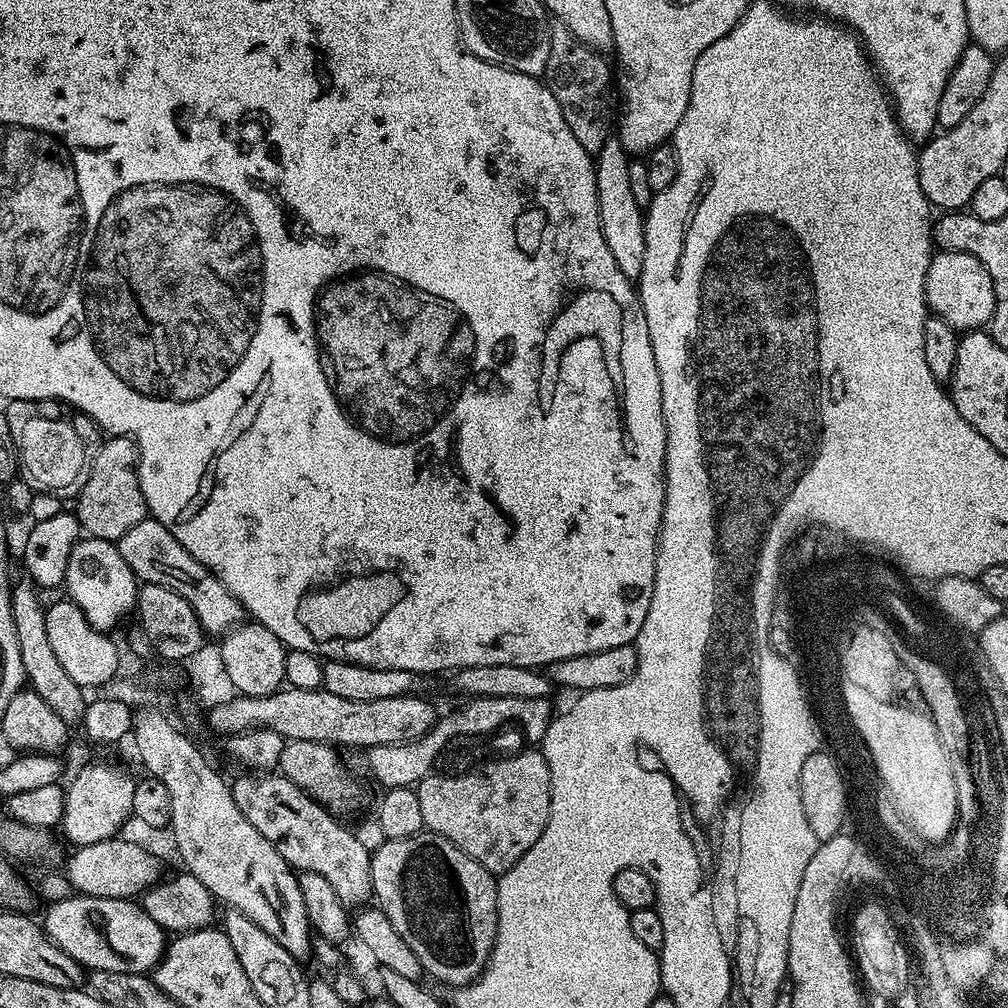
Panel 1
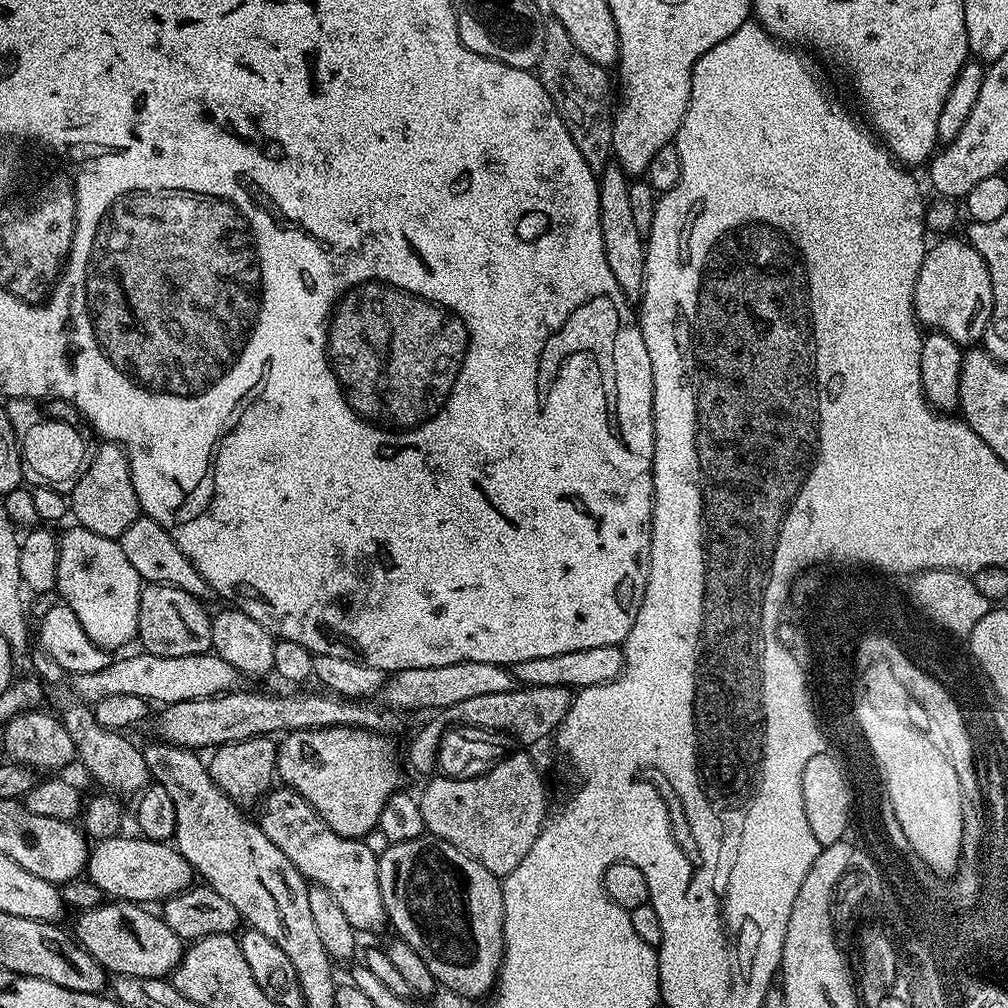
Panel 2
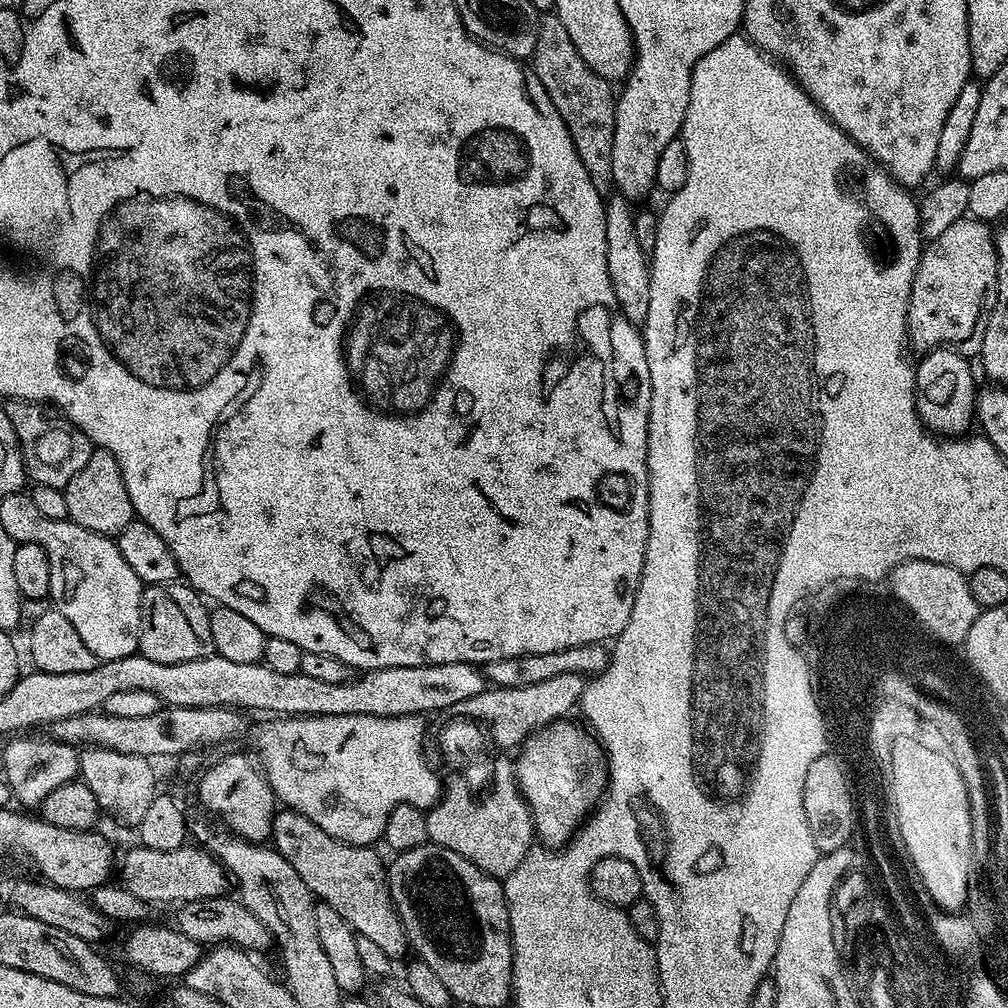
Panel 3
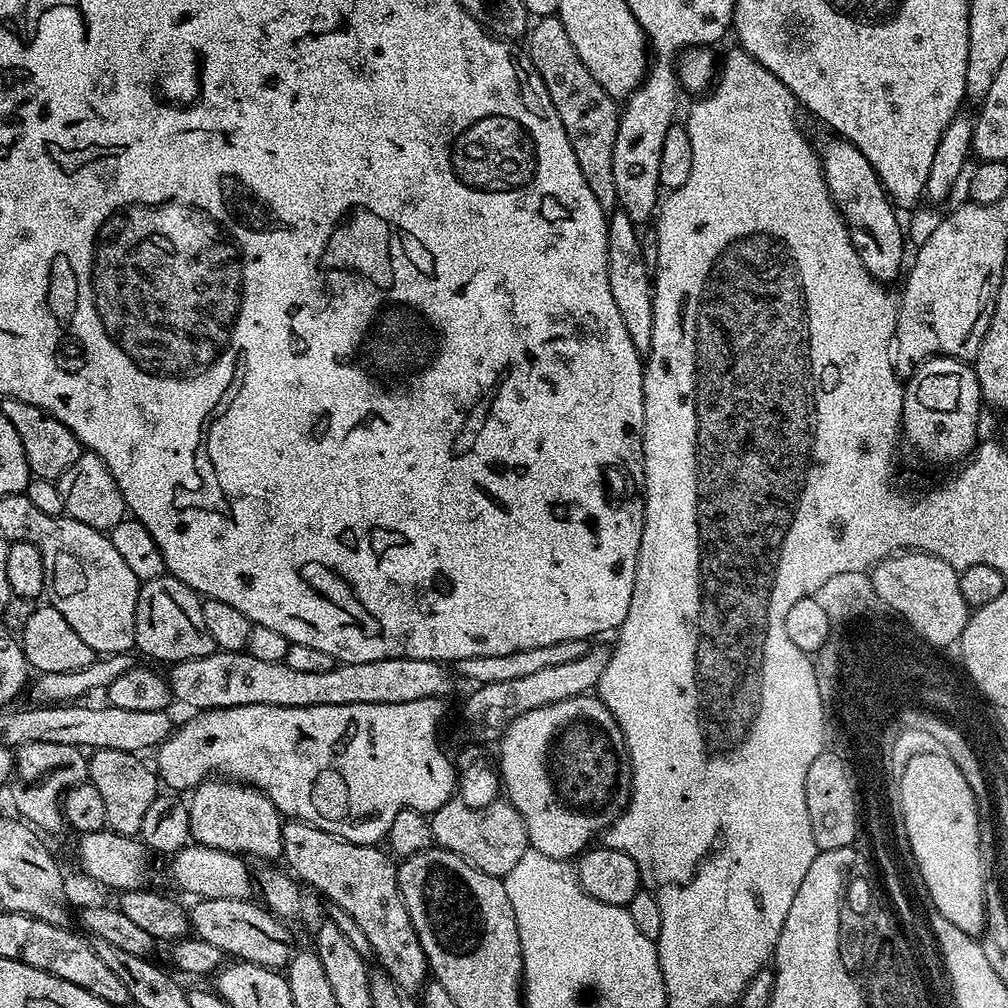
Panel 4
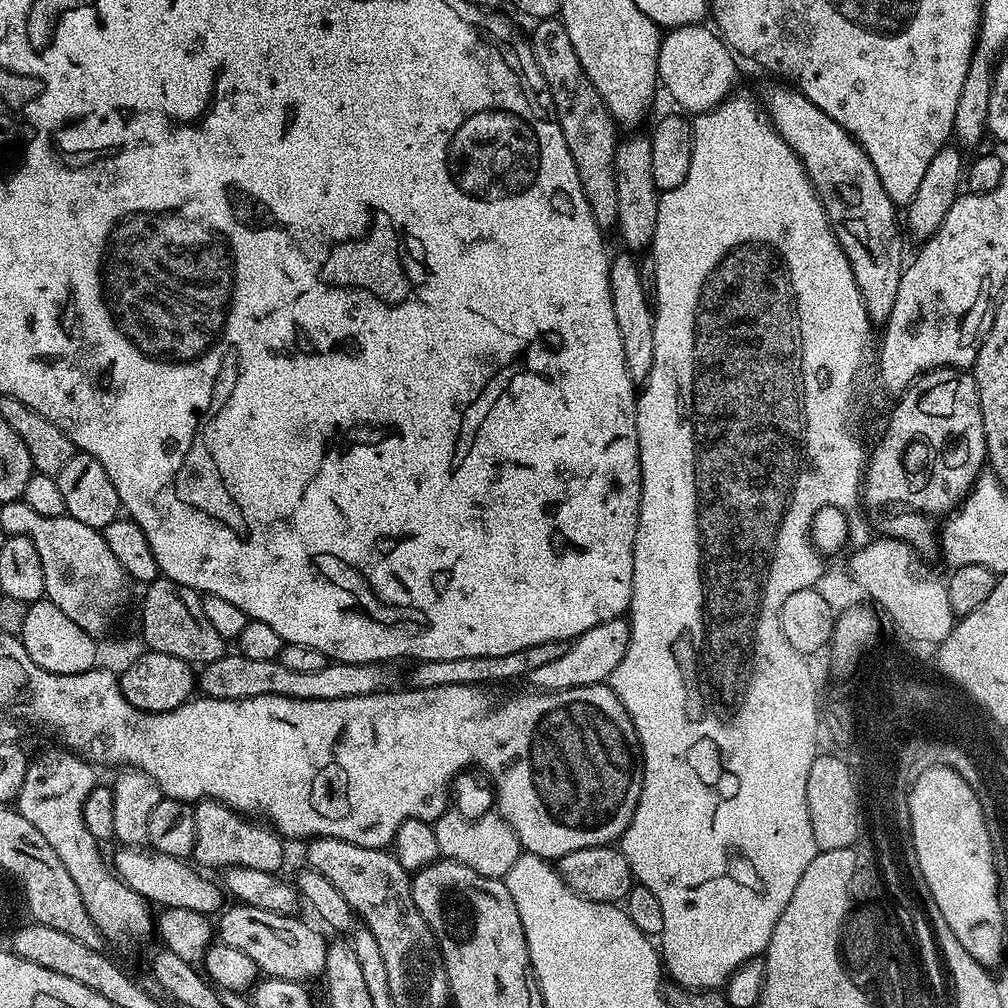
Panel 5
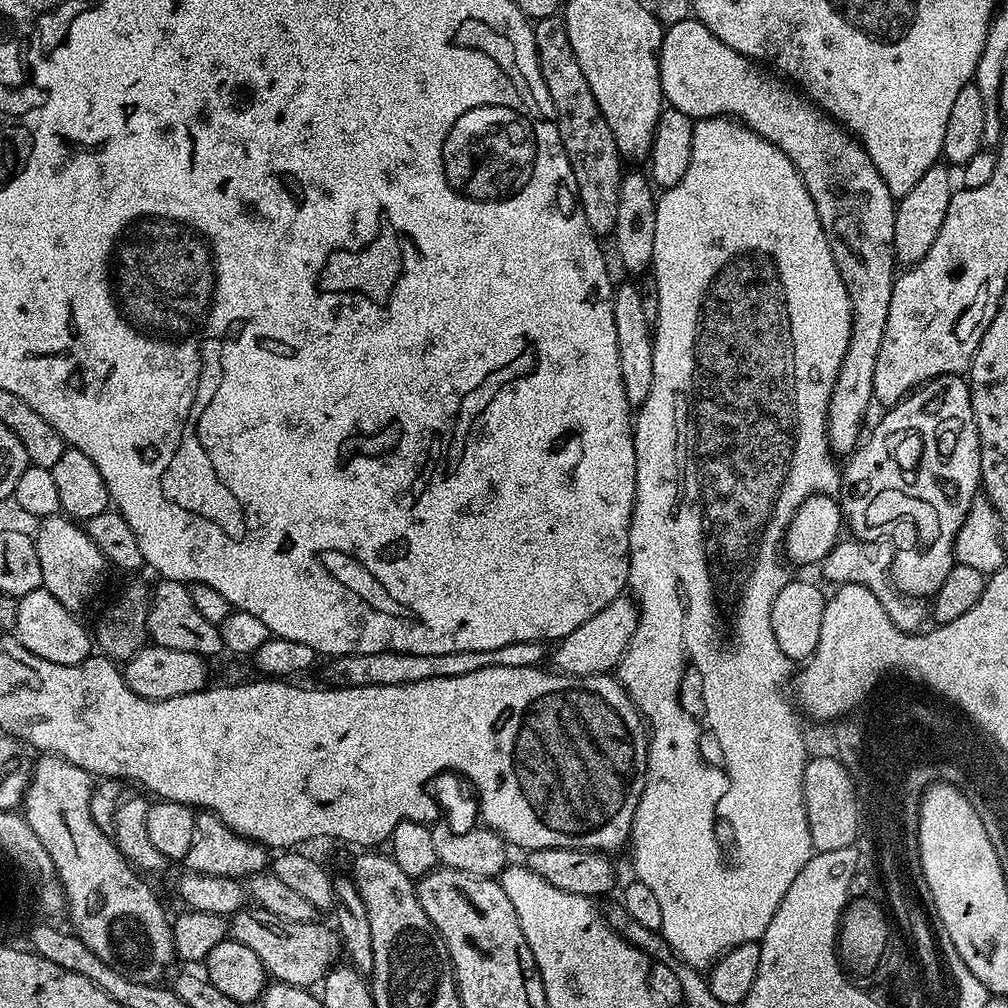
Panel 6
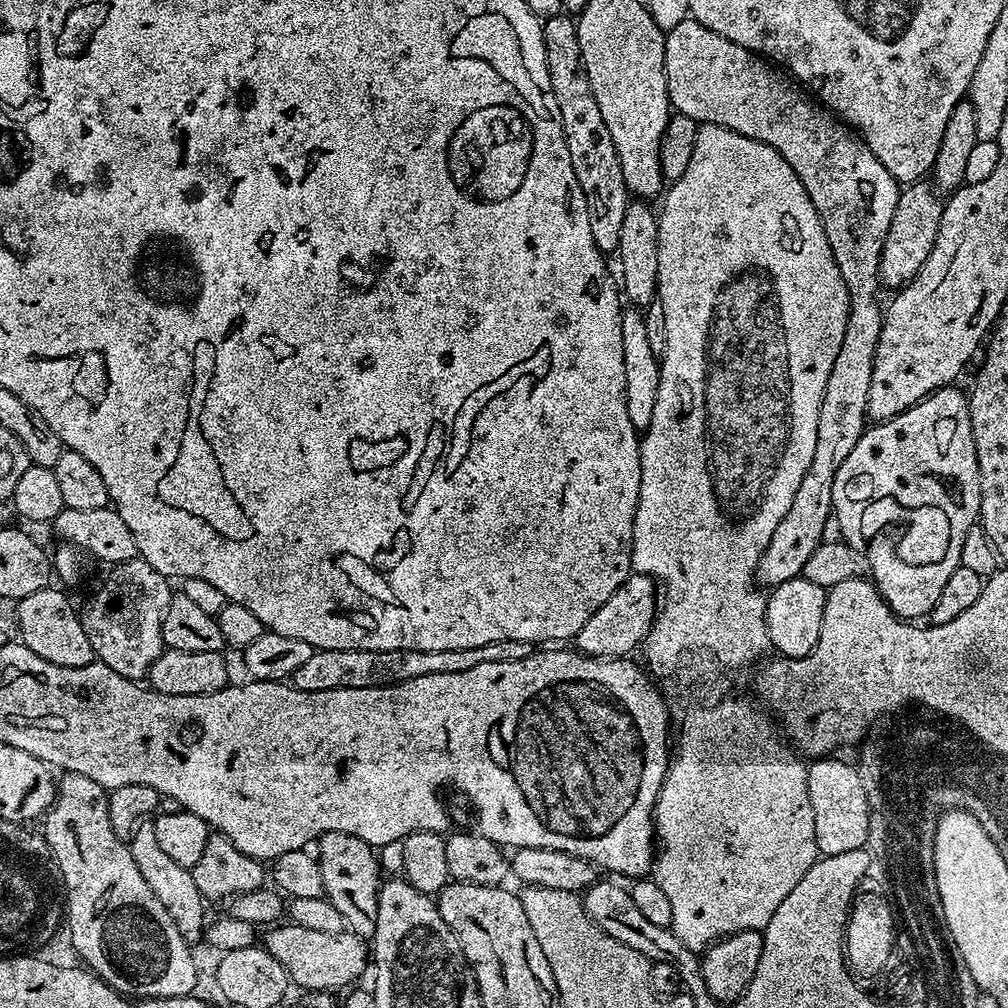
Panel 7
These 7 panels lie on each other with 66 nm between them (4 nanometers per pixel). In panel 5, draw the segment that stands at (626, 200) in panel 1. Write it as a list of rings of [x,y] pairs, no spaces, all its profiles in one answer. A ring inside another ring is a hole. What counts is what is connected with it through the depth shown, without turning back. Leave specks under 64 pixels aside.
[[[620,250],[617,256],[613,255],[608,266],[608,285],[614,306],[614,318],[618,322],[618,334],[622,337],[622,346],[626,354],[628,372],[633,381],[643,382],[648,379],[654,362],[656,318],[650,298],[646,290],[642,290],[637,261],[637,257],[628,250]]]

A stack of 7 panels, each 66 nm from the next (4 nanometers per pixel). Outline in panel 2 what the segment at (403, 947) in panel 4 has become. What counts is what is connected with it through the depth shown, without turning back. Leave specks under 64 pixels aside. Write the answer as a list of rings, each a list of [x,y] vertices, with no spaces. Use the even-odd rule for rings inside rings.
[[[287,786],[273,787],[268,795],[263,797],[259,808],[258,823],[262,834],[266,834],[266,838],[270,838],[270,842],[274,842],[274,846],[278,846],[278,850],[282,850],[282,854],[286,854],[290,862],[294,862],[294,866],[304,875],[309,885],[325,888],[330,892],[331,897],[338,902],[338,907],[346,913],[350,926],[361,933],[376,932],[380,927],[385,927],[386,913],[382,902],[382,890],[378,886],[378,858],[374,850],[370,850],[370,846],[364,844],[363,839],[345,840],[342,834],[330,830],[323,818],[316,815],[310,802],[306,802],[302,794]]]

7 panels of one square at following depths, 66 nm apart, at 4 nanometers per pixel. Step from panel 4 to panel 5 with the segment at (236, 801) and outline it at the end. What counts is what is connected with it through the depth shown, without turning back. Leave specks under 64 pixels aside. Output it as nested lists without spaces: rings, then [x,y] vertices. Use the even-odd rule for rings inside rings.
[[[211,798],[199,801],[193,807],[192,813],[196,831],[192,856],[197,865],[205,864],[200,866],[205,869],[217,868],[217,870],[249,868],[263,872],[279,873],[281,871],[280,867],[284,864],[285,841],[275,828],[267,823],[259,824],[256,821],[259,819],[242,812],[235,812],[234,809],[227,808],[220,801]]]

